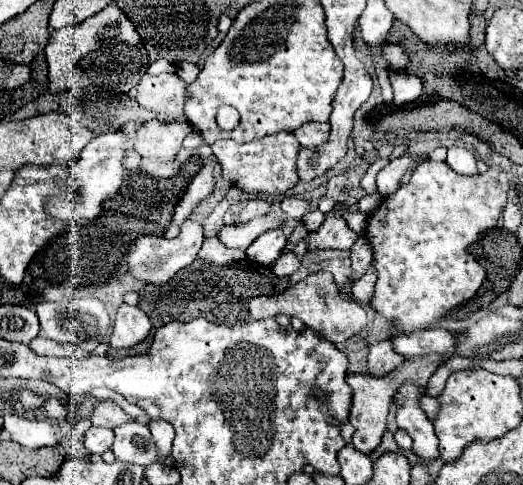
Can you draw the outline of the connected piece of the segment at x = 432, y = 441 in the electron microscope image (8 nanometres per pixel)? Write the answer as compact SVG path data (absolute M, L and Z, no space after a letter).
M404 382L398 388L394 396L394 404L398 406L396 424L414 438L414 452L424 460L430 460L438 456L438 438L426 412L420 408L422 396L424 388L414 382Z

